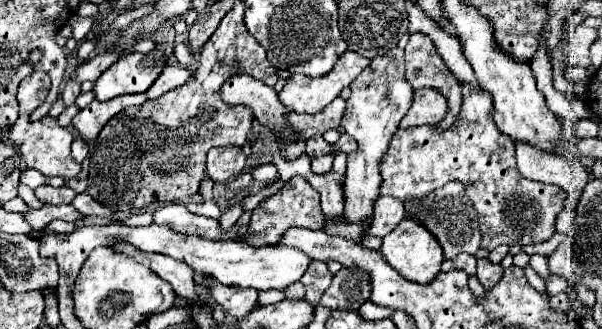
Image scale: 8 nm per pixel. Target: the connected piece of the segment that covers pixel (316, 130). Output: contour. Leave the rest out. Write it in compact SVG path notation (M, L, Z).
M335 98L319 114L297 114L297 112L289 112L285 116L285 120L289 122L289 126L295 132L297 140L309 140L313 136L321 136L323 132L327 132L331 128L337 128L343 112L345 112L345 102L341 98Z

